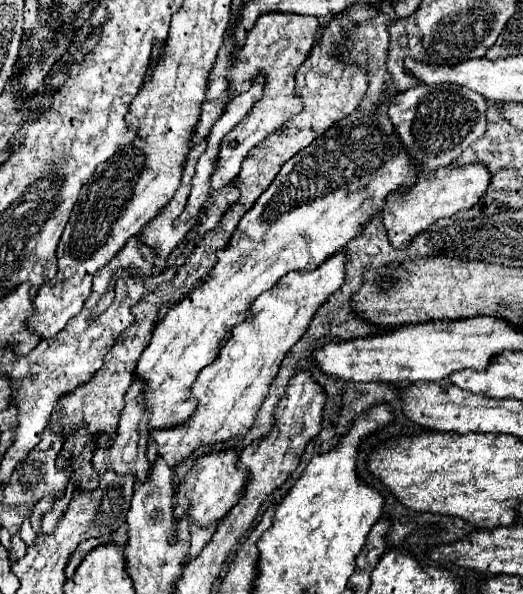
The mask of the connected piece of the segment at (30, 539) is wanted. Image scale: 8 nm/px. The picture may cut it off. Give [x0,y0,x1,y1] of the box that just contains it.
[19,513,37,547]

